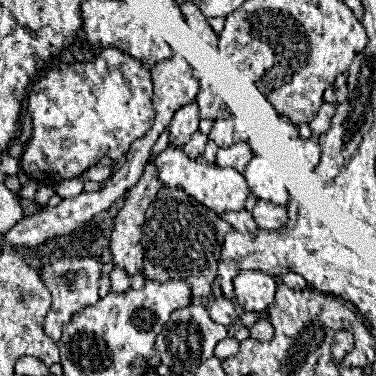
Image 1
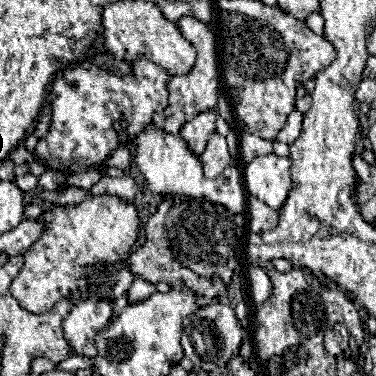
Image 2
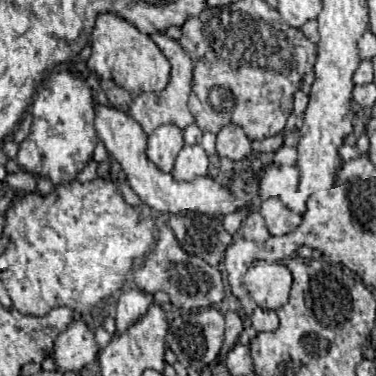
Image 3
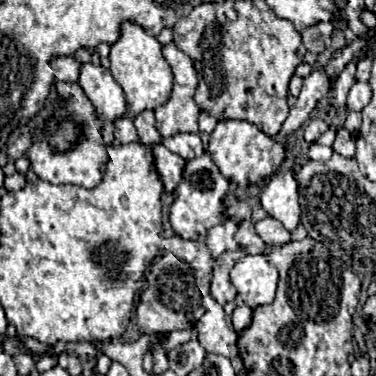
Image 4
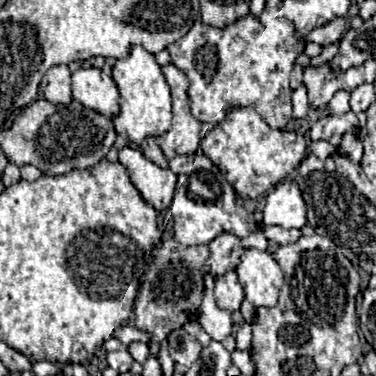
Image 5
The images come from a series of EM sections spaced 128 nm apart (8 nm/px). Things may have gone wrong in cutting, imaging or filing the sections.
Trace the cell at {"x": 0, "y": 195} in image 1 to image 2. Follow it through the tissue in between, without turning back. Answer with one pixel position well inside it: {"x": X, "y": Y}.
{"x": 0, "y": 209}

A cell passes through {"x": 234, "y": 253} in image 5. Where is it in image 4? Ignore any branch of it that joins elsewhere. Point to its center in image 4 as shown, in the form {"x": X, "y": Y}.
{"x": 222, "y": 238}

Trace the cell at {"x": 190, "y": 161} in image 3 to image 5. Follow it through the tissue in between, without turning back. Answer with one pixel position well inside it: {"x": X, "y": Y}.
{"x": 157, "y": 186}

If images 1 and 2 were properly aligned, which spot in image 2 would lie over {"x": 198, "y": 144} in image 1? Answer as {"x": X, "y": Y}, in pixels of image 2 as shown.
{"x": 224, "y": 139}

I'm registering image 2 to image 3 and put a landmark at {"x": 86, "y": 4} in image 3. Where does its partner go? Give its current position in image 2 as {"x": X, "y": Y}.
{"x": 104, "y": 1}

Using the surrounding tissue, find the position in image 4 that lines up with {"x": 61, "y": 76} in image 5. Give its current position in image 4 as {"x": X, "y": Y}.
{"x": 60, "y": 61}

